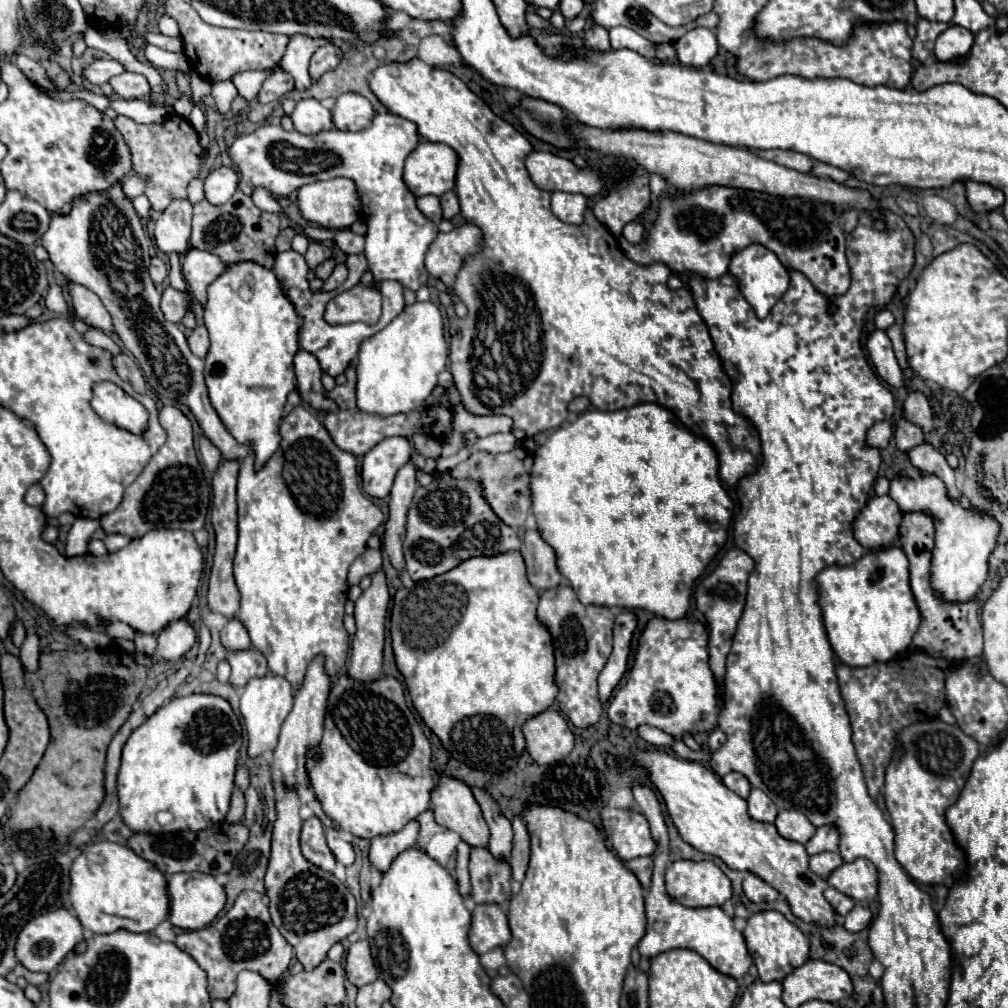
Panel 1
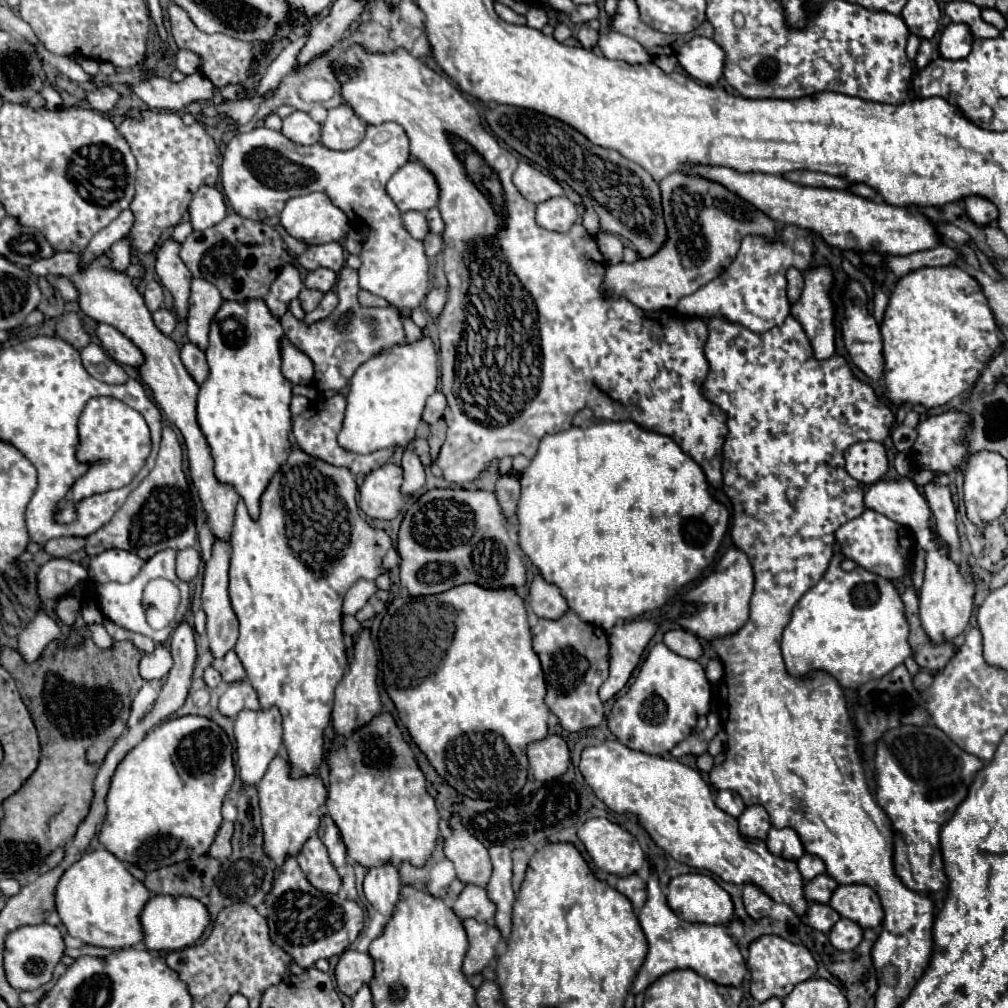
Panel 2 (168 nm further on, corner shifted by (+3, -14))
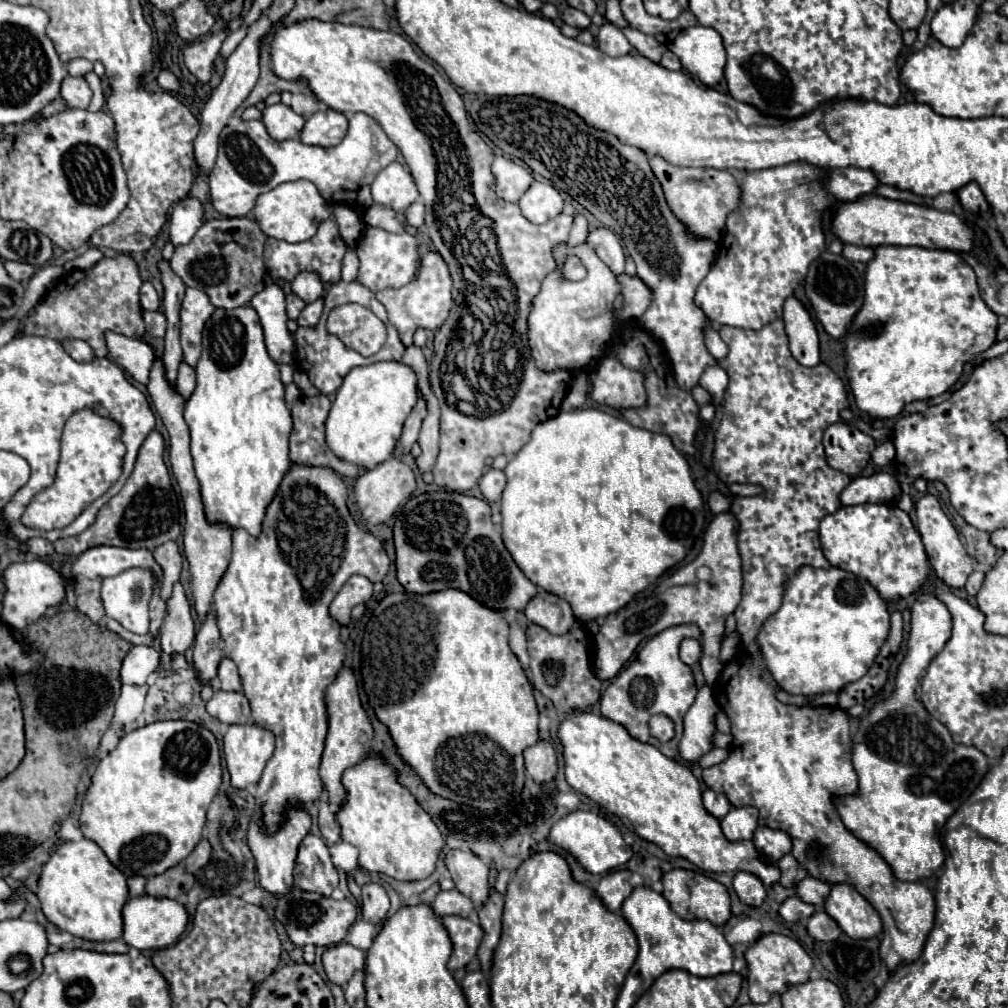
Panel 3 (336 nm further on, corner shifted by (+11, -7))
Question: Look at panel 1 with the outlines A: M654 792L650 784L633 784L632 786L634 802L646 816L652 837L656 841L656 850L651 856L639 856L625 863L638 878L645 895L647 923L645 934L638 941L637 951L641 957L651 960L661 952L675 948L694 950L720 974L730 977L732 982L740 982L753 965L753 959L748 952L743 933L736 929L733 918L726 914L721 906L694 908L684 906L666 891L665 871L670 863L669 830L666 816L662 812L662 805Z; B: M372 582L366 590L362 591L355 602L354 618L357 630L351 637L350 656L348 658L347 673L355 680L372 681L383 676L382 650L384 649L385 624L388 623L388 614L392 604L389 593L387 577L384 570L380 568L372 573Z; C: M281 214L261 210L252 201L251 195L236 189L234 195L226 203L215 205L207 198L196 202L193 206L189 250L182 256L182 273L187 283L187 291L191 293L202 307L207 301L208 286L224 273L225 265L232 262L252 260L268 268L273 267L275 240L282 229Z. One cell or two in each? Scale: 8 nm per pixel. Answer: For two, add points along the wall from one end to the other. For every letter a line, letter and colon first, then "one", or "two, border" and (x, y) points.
A: two, border (652, 855), (653, 867), (650, 884), (644, 892)
B: one
C: two, border (190, 246), (212, 251), (225, 264)

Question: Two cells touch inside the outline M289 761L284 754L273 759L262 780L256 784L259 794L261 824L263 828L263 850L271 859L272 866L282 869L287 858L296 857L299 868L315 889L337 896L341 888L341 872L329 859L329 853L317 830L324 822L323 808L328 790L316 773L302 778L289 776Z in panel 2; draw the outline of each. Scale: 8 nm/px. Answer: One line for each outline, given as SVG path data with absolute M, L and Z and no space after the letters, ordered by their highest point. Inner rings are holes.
M280 754L273 759L265 776L256 784L263 826L263 850L277 870L282 869L287 858L299 855L306 840L318 832L320 824L324 822L322 811L328 796L328 790L317 773L295 779L289 776L289 769L291 766L287 757Z
M317 833L312 834L296 856L299 868L305 874L309 883L315 889L337 896L341 888L341 872L329 859L329 853L322 838Z

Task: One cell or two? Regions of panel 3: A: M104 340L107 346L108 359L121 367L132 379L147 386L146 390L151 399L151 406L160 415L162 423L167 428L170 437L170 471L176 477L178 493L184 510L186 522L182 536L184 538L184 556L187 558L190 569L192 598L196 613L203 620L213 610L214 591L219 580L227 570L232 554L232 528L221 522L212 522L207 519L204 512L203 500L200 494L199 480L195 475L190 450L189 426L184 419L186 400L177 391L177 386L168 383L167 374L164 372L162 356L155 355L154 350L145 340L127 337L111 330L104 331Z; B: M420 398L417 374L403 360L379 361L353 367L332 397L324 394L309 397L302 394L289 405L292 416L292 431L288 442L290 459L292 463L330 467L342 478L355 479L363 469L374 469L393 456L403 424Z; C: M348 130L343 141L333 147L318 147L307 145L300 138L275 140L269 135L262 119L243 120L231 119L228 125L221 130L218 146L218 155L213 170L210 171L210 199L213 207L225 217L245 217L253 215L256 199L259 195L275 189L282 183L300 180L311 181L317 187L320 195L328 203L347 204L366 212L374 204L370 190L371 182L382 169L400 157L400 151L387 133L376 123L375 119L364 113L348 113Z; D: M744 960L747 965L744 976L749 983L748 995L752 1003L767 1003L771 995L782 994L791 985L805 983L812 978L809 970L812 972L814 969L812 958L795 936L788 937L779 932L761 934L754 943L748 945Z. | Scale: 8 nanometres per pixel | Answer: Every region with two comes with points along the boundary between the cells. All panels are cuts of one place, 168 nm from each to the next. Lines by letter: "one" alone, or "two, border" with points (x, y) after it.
A: two, border (155, 355), (149, 370), (147, 385)
B: two, border (332, 397), (331, 406), (325, 421), (325, 442), (340, 458), (354, 462), (362, 469)
C: one
D: one

